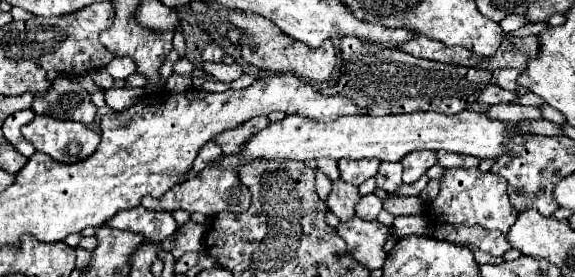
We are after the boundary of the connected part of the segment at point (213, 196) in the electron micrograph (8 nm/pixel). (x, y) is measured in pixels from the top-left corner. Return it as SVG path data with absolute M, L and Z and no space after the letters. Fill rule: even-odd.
M201 171L197 173L193 179L187 179L175 187L171 187L163 197L153 199L153 197L145 197L141 201L143 207L153 209L153 211L175 211L175 209L183 209L189 213L203 213L203 215L217 215L221 211L233 211L233 213L243 213L249 209L251 203L251 193L249 189L241 183L241 179L237 177L237 171Z

